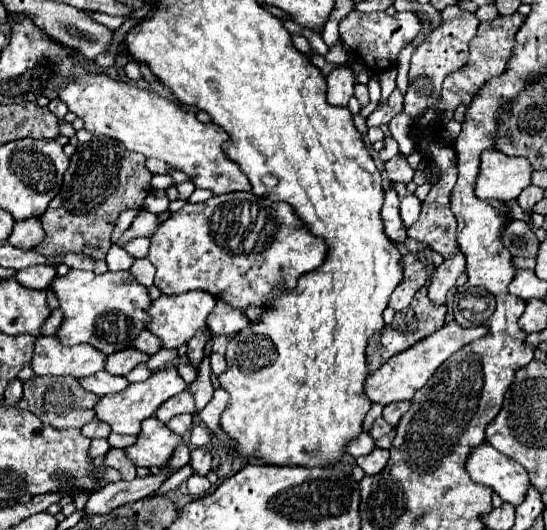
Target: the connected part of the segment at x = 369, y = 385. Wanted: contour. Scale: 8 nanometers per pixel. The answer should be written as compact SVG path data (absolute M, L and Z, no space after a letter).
M455 320L445 324L441 330L433 332L431 336L423 338L421 342L417 342L415 346L407 348L405 352L389 358L377 372L367 376L365 382L365 394L369 396L371 402L379 402L379 404L391 404L391 402L399 402L399 400L411 400L413 394L423 388L427 384L427 380L433 376L433 372L457 350L461 350L463 346L483 338L487 334L485 326L471 326L471 328L463 328L461 324L457 324Z

